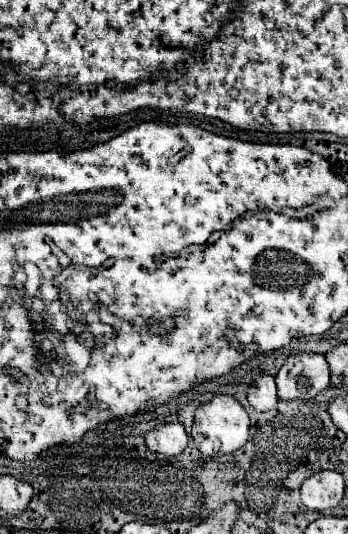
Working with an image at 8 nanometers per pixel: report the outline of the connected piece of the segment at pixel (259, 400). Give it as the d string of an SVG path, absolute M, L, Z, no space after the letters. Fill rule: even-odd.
M262 376L258 378L250 390L248 390L248 402L256 412L268 412L276 406L278 396L276 396L276 384L272 376Z

